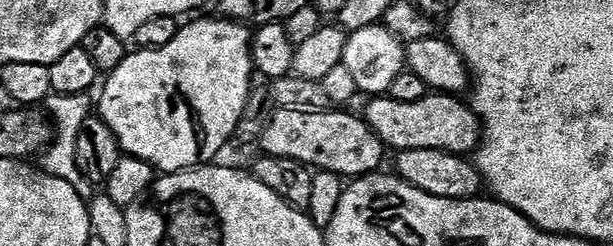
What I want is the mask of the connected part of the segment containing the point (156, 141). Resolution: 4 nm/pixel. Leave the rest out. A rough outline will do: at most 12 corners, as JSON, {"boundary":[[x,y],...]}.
{"boundary":[[232,18],[129,51],[99,89],[121,149],[208,166],[254,87]]}

